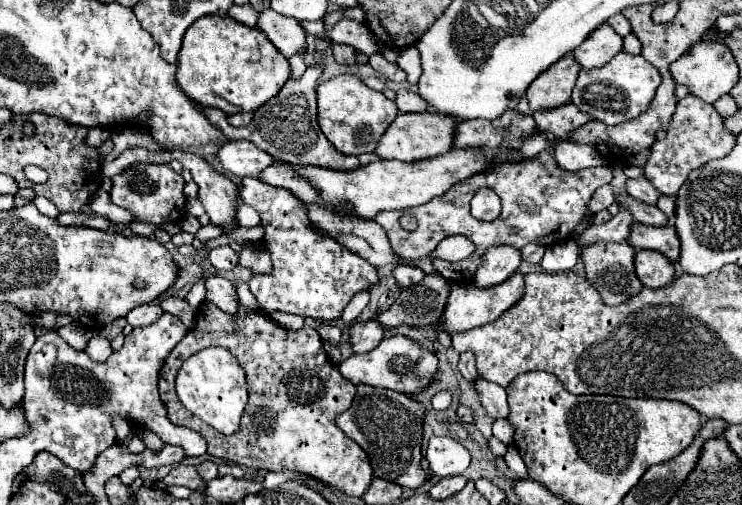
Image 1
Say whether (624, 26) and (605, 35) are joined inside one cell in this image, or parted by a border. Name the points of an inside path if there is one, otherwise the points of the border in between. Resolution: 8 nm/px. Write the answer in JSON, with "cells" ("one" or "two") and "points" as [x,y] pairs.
{"cells":"two","points":[[606,22],[607,25],[610,25],[621,37],[623,37]]}

